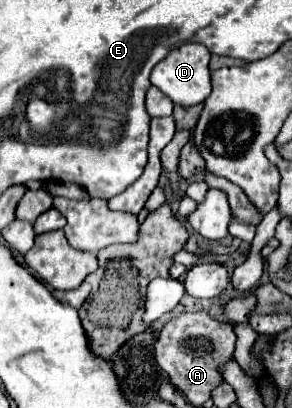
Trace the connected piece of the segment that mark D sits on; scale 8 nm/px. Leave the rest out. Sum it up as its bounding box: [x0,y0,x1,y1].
[150,43,210,105]

